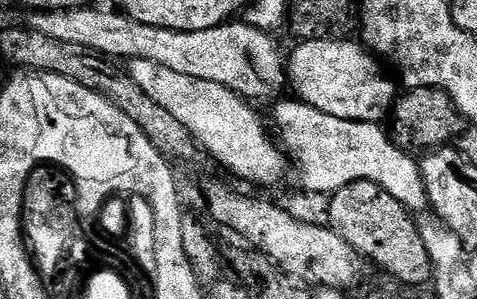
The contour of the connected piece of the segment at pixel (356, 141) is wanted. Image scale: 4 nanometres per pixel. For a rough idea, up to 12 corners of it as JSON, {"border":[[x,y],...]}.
{"border":[[302,100],[272,127],[303,191],[366,180],[429,208],[420,163],[380,123]]}

